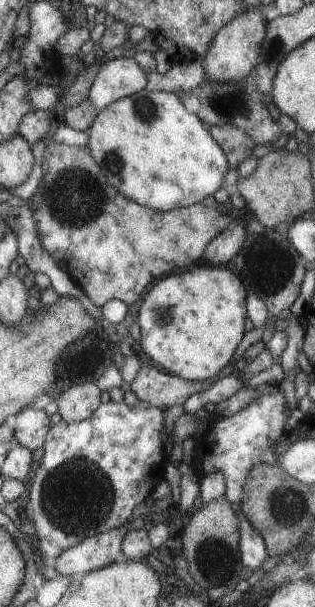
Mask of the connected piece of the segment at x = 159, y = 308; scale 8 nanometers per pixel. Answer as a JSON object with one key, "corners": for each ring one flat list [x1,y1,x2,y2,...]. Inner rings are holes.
{"corners":[[194,266,192,270,160,277,140,297,133,308,140,330,139,353,162,366,168,374,187,381,212,378,229,362,234,349,244,336,245,293,242,282,229,266]]}

